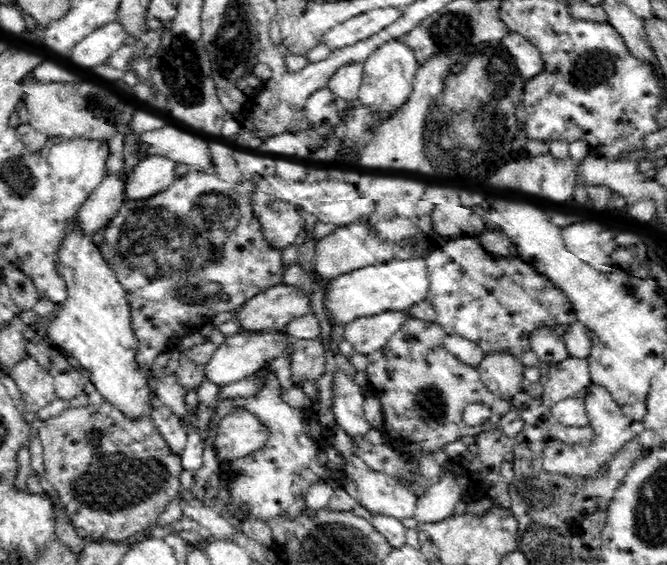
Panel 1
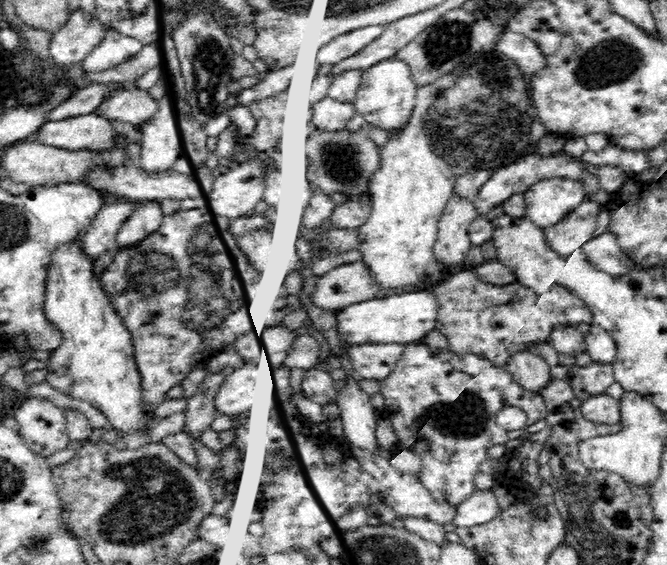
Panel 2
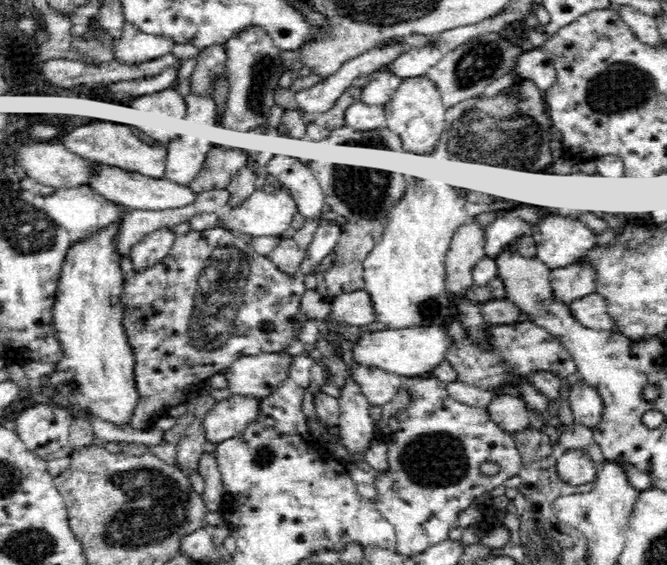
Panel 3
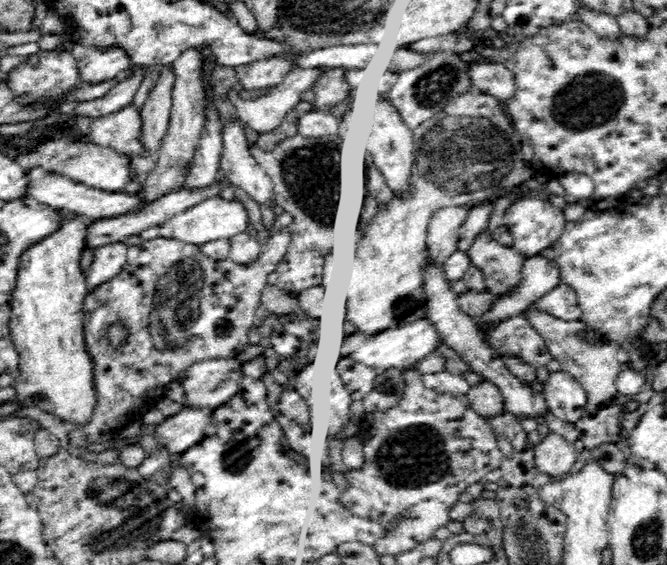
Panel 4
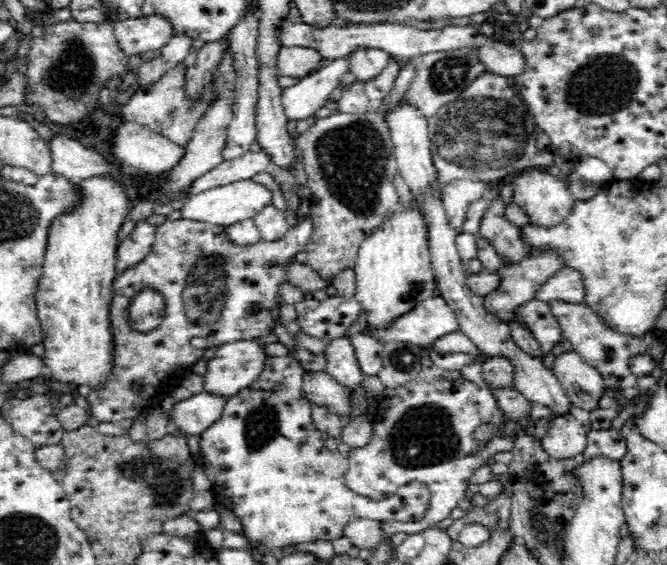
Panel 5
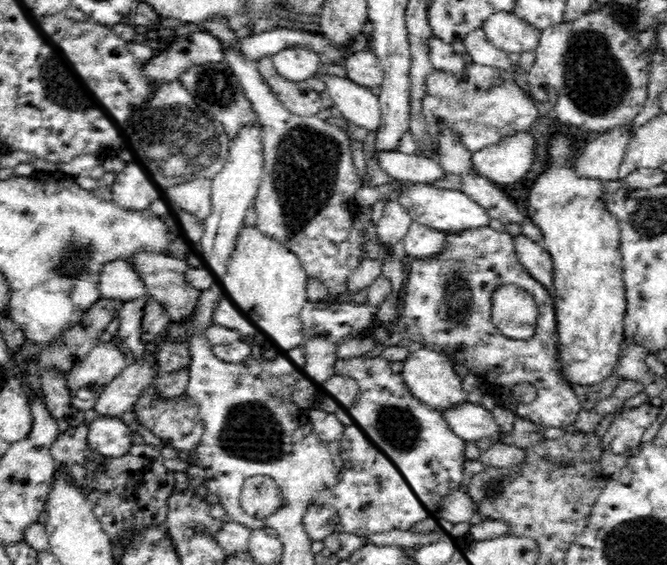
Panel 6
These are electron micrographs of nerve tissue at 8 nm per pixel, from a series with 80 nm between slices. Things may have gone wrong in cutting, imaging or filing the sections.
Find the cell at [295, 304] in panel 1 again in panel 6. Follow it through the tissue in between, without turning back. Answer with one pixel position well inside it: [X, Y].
[430, 376]

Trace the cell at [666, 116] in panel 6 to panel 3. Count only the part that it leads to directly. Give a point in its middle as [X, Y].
[50, 164]

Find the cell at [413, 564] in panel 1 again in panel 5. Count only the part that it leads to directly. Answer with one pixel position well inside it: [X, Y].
[434, 556]

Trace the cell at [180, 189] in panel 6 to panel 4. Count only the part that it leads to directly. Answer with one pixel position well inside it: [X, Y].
[446, 226]

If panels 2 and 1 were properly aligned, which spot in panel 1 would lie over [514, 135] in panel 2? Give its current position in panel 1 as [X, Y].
[502, 142]

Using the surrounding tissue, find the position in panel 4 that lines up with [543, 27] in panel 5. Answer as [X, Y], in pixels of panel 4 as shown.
[525, 46]

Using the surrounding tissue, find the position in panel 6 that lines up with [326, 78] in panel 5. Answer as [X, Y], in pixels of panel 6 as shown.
[334, 82]

